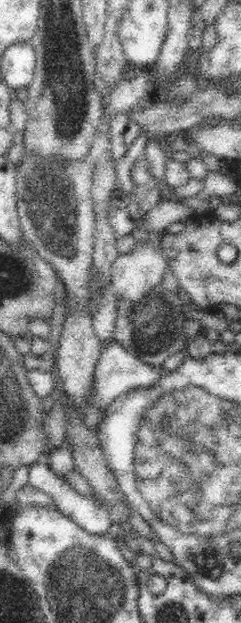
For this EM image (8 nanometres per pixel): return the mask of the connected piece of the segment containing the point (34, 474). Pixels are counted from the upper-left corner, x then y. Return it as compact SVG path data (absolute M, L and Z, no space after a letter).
M31 464L27 470L29 484L41 492L47 492L55 498L57 504L61 504L61 512L65 516L71 516L79 526L83 526L87 532L93 534L107 534L113 520L107 508L101 508L93 504L93 500L87 500L79 496L73 488L69 488L55 472L47 468L47 464Z

